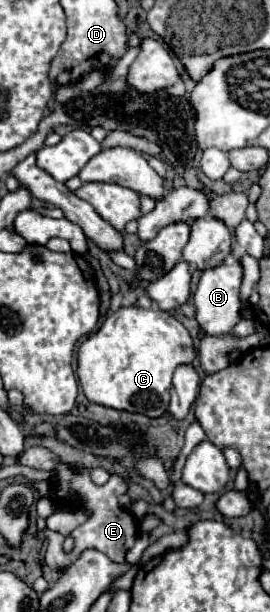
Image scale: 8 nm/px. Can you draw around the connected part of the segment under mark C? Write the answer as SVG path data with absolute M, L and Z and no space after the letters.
M121 307L79 345L77 359L77 375L91 403L161 417L169 407L171 377L179 365L193 363L195 347L189 331L171 313Z

